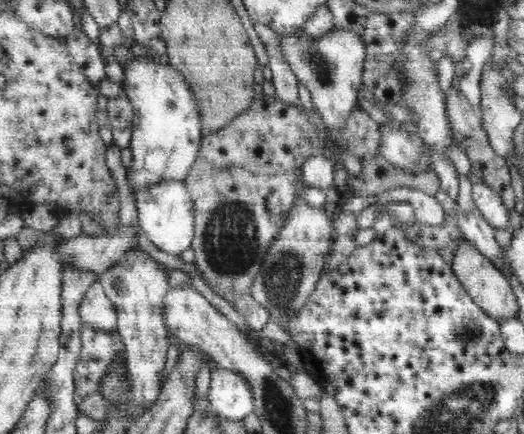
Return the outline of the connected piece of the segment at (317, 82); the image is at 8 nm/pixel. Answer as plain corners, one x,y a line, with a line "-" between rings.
336,27
320,40
309,38
302,28
290,36
280,36
284,61
290,65
297,83
304,85
312,95
316,111
330,131
341,131
358,105
358,91
363,84
366,61
365,43
360,34

